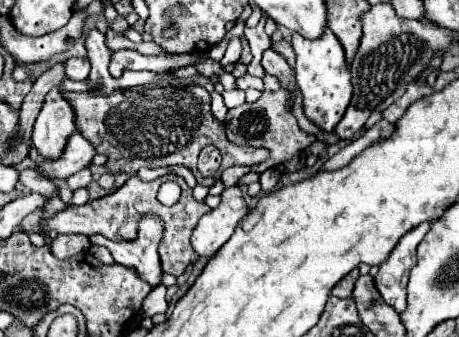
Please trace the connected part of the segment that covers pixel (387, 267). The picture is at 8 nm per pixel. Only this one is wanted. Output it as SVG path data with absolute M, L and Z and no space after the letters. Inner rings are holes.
M421 225L421 227L413 229L413 233L407 233L399 241L397 249L393 249L389 261L385 261L379 267L379 273L375 277L377 291L397 313L401 313L405 309L405 301L407 301L405 287L407 287L409 271L413 269L413 265L417 261L417 245L423 241L423 237L427 235L429 229L431 229L431 225Z

